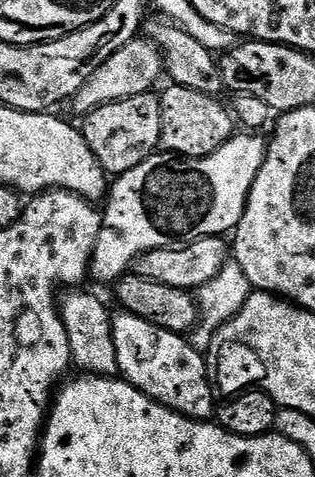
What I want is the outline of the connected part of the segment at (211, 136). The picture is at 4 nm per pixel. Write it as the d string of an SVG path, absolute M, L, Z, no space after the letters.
M167 86L167 89L161 92L161 99L163 117L159 143L168 153L176 156L208 156L230 140L236 131L236 121L228 105L226 108L222 104L222 99L178 86Z

